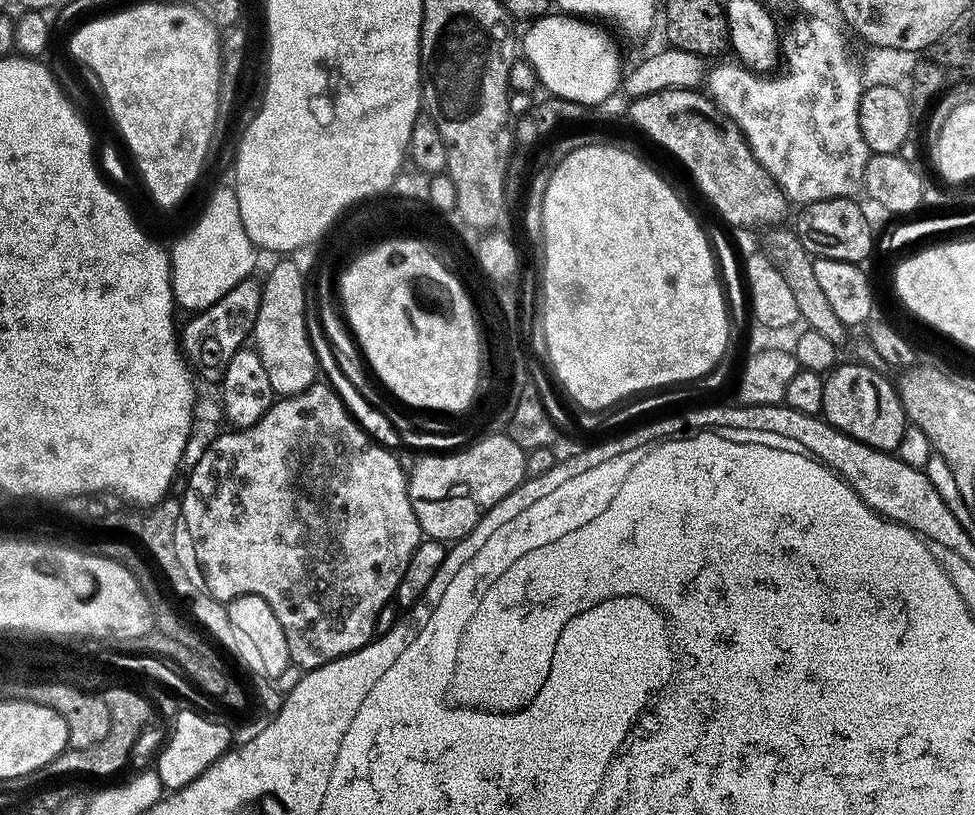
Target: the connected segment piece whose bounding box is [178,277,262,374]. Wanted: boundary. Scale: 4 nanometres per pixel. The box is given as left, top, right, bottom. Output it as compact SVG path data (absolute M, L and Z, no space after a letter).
M253 277L240 281L232 290L207 309L197 311L178 332L181 353L191 367L198 367L215 374L221 373L230 358L242 348L251 337L257 320L258 306L261 305L261 283Z

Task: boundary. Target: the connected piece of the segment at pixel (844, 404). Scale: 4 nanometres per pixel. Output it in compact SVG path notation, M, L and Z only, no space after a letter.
M837 363L824 376L822 406L823 419L832 427L845 432L851 440L883 452L895 453L910 425L908 417L904 415L895 383L891 379L888 381L878 369L871 368L868 364Z

